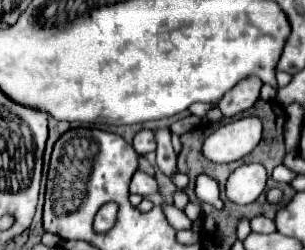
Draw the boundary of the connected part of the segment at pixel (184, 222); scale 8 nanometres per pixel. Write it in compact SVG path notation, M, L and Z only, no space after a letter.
M165 205L165 215L167 215L167 221L177 229L191 229L191 221L185 217L185 213L181 209L177 209L175 205Z

